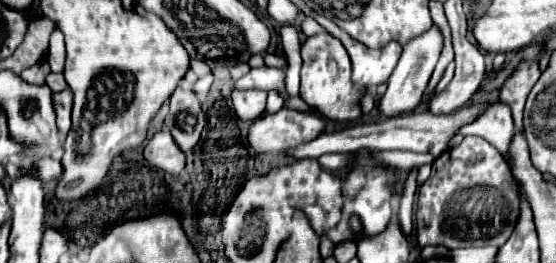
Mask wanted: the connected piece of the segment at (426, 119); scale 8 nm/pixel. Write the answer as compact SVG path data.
M472 102L464 108L460 108L458 112L452 114L430 114L430 112L420 112L420 114L408 114L408 116L400 116L400 118L382 118L378 122L372 124L356 124L350 128L342 128L342 130L330 130L320 134L316 140L302 144L294 150L288 150L290 156L302 160L302 158L320 158L322 154L328 152L356 152L360 148L370 148L370 150L412 150L412 152L430 152L434 158L438 158L446 148L448 142L456 136L456 132L474 122L478 116L482 116L482 112L486 112L486 108L492 106L492 102Z

